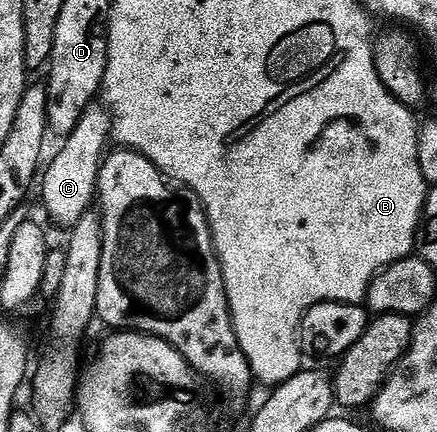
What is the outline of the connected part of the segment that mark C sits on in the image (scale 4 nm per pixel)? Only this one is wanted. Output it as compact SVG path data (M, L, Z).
M91 105L87 109L76 129L64 140L64 145L55 155L50 165L43 170L38 185L42 205L47 215L60 227L72 227L78 224L87 213L91 203L95 202L98 186L98 173L105 152L108 131L111 132L112 119L103 106Z

